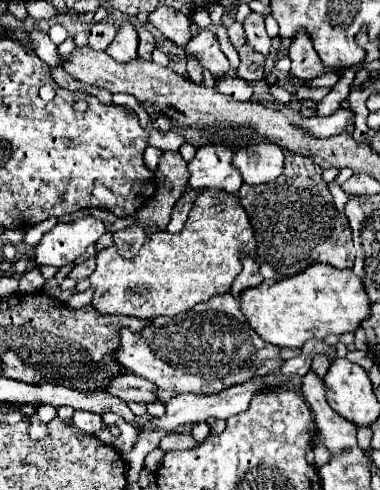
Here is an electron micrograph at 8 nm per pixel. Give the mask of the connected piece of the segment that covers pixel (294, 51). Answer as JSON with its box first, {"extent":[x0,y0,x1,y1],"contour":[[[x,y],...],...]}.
{"extent":[289,35,341,81],"contour":[[[295,35],[291,47],[289,47],[289,57],[293,61],[293,67],[291,67],[291,73],[303,81],[311,81],[311,79],[317,79],[325,73],[339,73],[341,75],[341,69],[329,69],[325,67],[315,49],[311,47],[311,41],[307,39],[307,35]]]}

